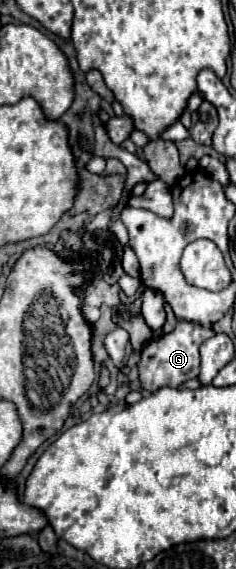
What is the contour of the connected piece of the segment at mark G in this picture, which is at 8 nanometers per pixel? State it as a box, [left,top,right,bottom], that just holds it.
[139,322,215,392]

